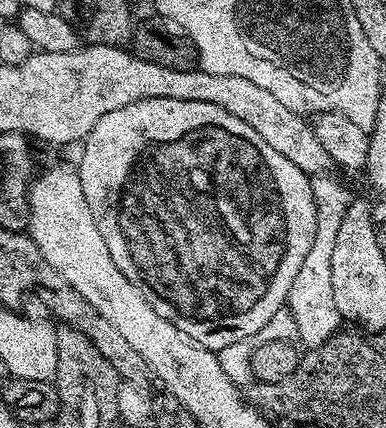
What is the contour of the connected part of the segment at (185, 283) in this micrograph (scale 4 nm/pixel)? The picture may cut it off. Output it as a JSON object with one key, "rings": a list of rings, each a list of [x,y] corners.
{"rings":[[[156,97],[129,103],[124,105],[124,109],[112,109],[112,113],[104,113],[104,117],[96,121],[81,147],[82,160],[76,163],[76,170],[80,185],[84,185],[84,201],[88,201],[88,209],[92,209],[96,229],[100,229],[104,245],[108,245],[108,253],[112,253],[116,269],[120,269],[120,273],[124,273],[124,277],[140,289],[144,301],[148,301],[160,317],[172,321],[176,329],[188,333],[192,341],[200,341],[200,345],[215,353],[224,349],[224,345],[236,345],[236,341],[253,340],[258,334],[261,336],[276,309],[287,306],[292,281],[316,237],[316,205],[312,201],[311,176],[296,169],[296,165],[292,165],[292,161],[286,160],[282,154],[276,153],[276,149],[267,145],[252,125],[244,125],[240,117],[232,117],[232,113],[220,109],[220,105],[208,105],[208,101],[176,101]]]}

